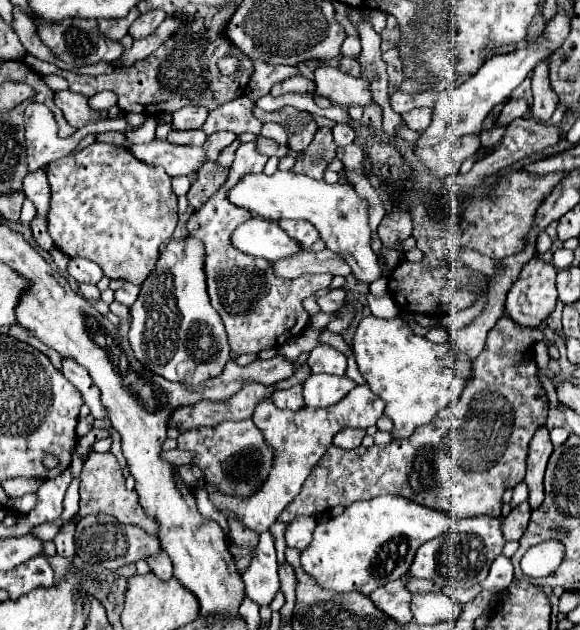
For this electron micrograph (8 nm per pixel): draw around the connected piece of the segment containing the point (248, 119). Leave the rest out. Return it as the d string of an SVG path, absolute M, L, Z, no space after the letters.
M248 96L236 98L232 102L218 106L216 110L212 110L208 114L202 130L208 136L212 132L220 132L220 130L228 130L234 134L242 134L242 132L258 134L262 128L262 122L252 114L252 110L254 110L254 102Z

